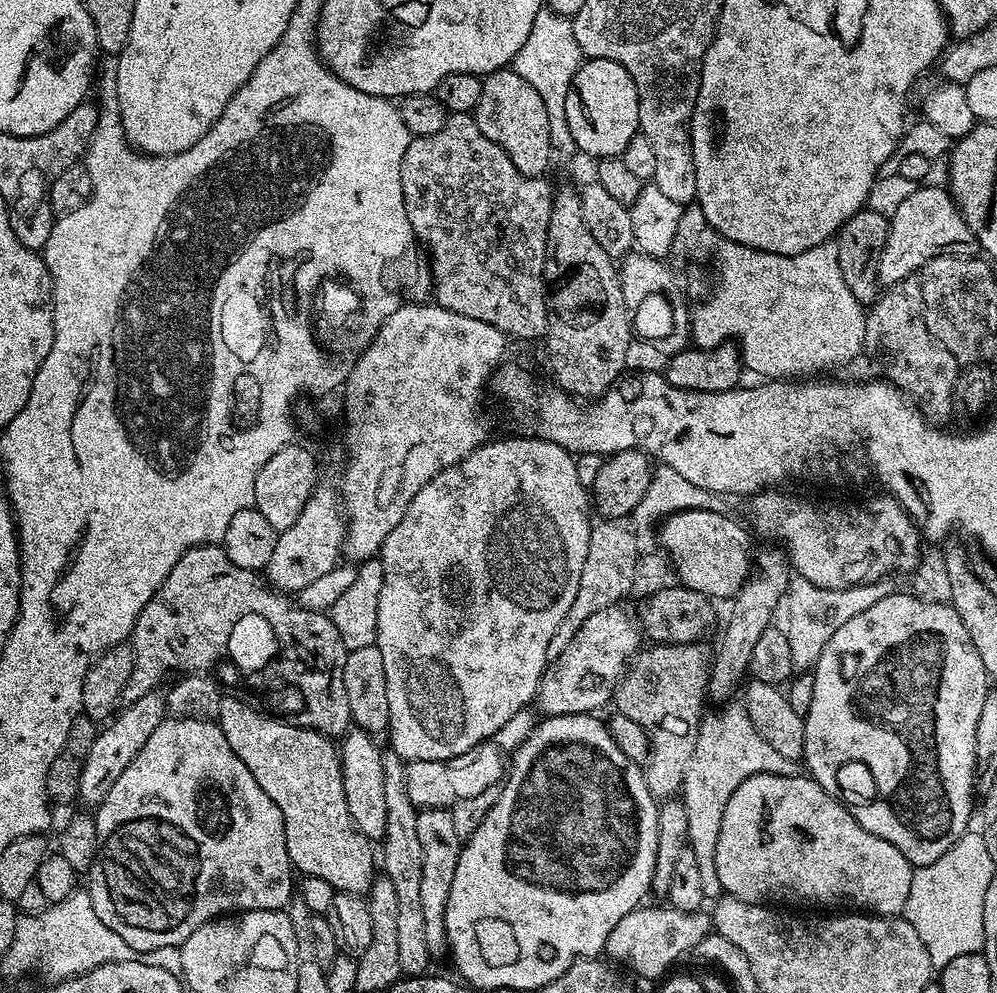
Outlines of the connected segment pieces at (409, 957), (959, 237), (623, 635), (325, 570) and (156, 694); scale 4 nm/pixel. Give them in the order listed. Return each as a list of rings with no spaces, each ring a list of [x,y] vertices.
[[[388,750],[382,755],[382,766],[386,778],[386,834],[382,841],[382,847],[384,847],[382,872],[394,884],[394,891],[398,898],[398,962],[400,971],[405,977],[422,976],[429,971],[430,953],[426,946],[426,930],[422,927],[426,922],[422,915],[422,897],[418,895],[419,889],[422,887],[422,845],[418,843],[418,822],[416,821],[418,809],[410,802],[410,798],[406,794],[405,761],[400,759],[398,753]]]
[[[917,186],[914,194],[898,206],[896,212],[891,213],[888,226],[888,237],[886,246],[882,250],[882,258],[878,258],[877,281],[881,285],[891,286],[909,279],[913,274],[919,273],[920,267],[926,262],[930,262],[935,256],[971,256],[975,257],[978,252],[978,245],[970,226],[966,226],[964,216],[960,212],[960,207],[952,199],[951,191],[947,187],[924,188],[928,186]]]
[[[620,606],[599,610],[586,619],[566,650],[544,669],[544,677],[536,691],[534,708],[545,717],[595,713],[613,699],[627,667],[641,651],[642,632],[637,621],[623,612]]]
[[[324,482],[317,483],[311,498],[306,502],[298,522],[290,526],[290,530],[279,533],[274,546],[274,554],[270,554],[270,562],[266,569],[266,580],[278,593],[299,594],[315,582],[321,574],[330,574],[342,556],[346,520],[342,515],[342,501],[337,489]]]
[[[160,690],[142,694],[142,698],[138,698],[138,702],[121,707],[97,731],[94,746],[90,746],[90,754],[86,754],[86,762],[82,766],[80,775],[79,799],[92,804],[91,806],[100,805],[106,798],[110,786],[114,786],[118,774],[122,774],[122,770],[126,770],[126,766],[130,764],[134,754],[138,754],[138,750],[142,750],[146,738],[150,738],[150,734],[154,734],[154,730],[164,719],[166,719],[166,696]]]

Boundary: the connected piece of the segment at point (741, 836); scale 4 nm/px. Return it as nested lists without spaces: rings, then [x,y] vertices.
[[[754,774],[730,794],[730,802],[726,802],[726,810],[722,814],[722,830],[718,830],[718,846],[714,850],[714,866],[718,870],[718,882],[721,889],[727,895],[738,898],[742,902],[751,904],[767,905],[771,902],[773,905],[780,906],[783,900],[793,900],[796,904],[824,904],[827,900],[845,900],[848,904],[861,904],[861,909],[878,916],[900,916],[906,906],[906,898],[910,894],[910,882],[914,865],[908,861],[898,850],[898,846],[890,846],[882,838],[870,834],[854,818],[854,814],[848,812],[845,804],[835,800],[822,786],[818,786],[816,781],[804,774],[794,776],[779,776],[778,774]]]

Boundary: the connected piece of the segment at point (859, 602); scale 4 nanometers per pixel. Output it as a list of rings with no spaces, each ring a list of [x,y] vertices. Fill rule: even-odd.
[[[793,575],[788,581],[788,595],[786,597],[786,608],[788,604],[788,624],[786,631],[790,638],[790,658],[793,665],[800,670],[815,669],[818,658],[830,642],[834,630],[838,626],[846,626],[854,614],[862,614],[874,602],[893,595],[893,581],[885,578],[874,584],[855,584],[849,588],[823,588],[814,586],[814,582],[806,582],[806,578]]]

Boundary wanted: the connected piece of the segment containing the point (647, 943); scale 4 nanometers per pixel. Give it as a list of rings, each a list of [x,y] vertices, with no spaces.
[[[641,906],[626,914],[621,922],[614,926],[606,940],[605,955],[613,963],[620,963],[637,977],[663,977],[668,966],[684,952],[693,951],[702,938],[712,931],[711,915],[704,910],[680,912],[671,906],[656,908]]]

